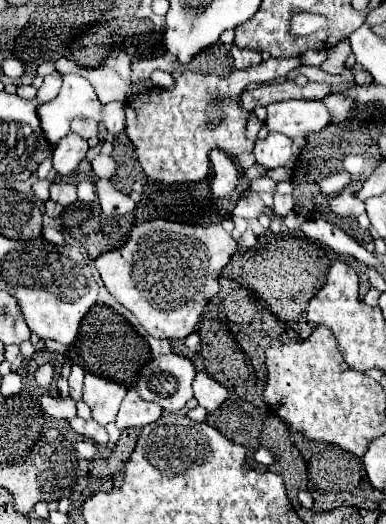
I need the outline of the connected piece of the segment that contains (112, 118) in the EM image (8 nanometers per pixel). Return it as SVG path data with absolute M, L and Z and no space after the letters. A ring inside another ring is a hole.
M66 74L58 98L54 98L52 102L40 106L40 124L42 124L44 134L48 136L48 142L52 146L56 146L56 142L70 132L70 122L74 118L94 118L96 122L102 122L104 120L106 126L108 126L108 132L112 132L112 134L120 134L126 128L124 104L114 102L112 106L102 106L100 100L96 98L94 88L90 86L90 82L86 82L86 78L82 78L78 74Z

